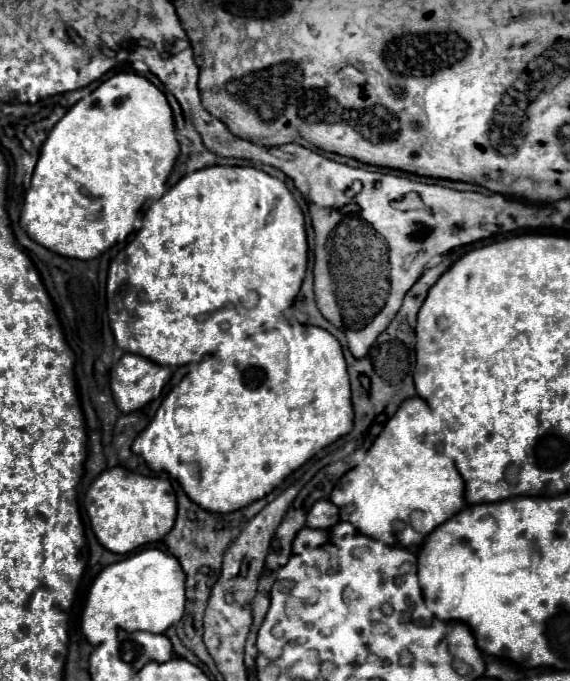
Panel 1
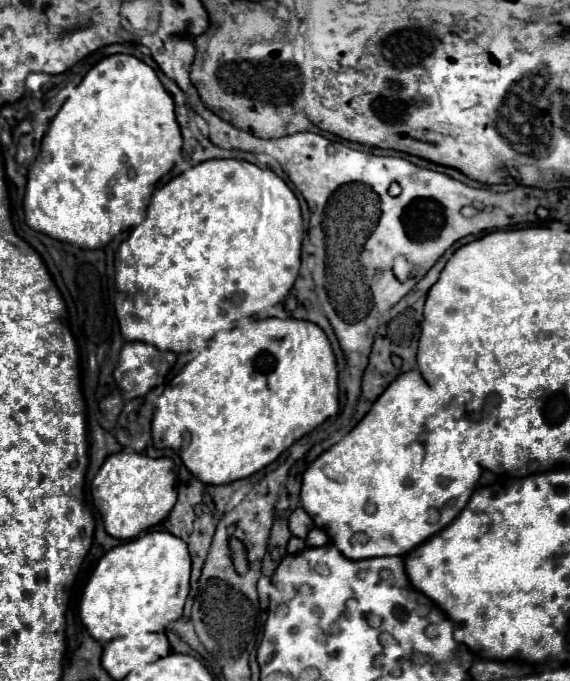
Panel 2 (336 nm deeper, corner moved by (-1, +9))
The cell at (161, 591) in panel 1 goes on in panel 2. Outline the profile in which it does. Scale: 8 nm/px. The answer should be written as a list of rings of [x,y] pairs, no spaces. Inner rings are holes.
[[[146,532],[126,544],[112,548],[92,572],[82,600],[80,600],[80,618],[88,628],[90,636],[98,642],[110,642],[120,636],[138,634],[138,632],[164,632],[166,626],[182,616],[186,598],[188,598],[188,580],[190,580],[190,556],[186,544],[172,536],[170,532]]]

